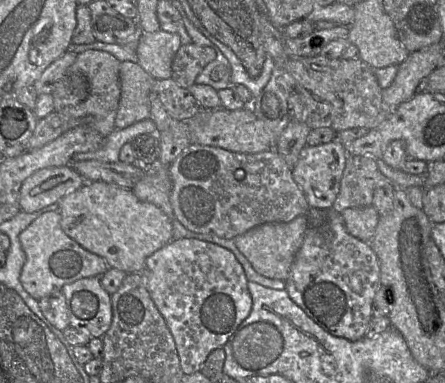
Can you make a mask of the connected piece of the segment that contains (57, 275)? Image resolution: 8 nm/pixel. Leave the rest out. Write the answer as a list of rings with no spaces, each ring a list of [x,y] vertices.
[[[48,211],[38,216],[19,234],[26,259],[20,273],[20,282],[26,292],[37,301],[65,284],[81,278],[101,277],[109,265],[105,259],[83,248],[61,228],[59,211]]]

